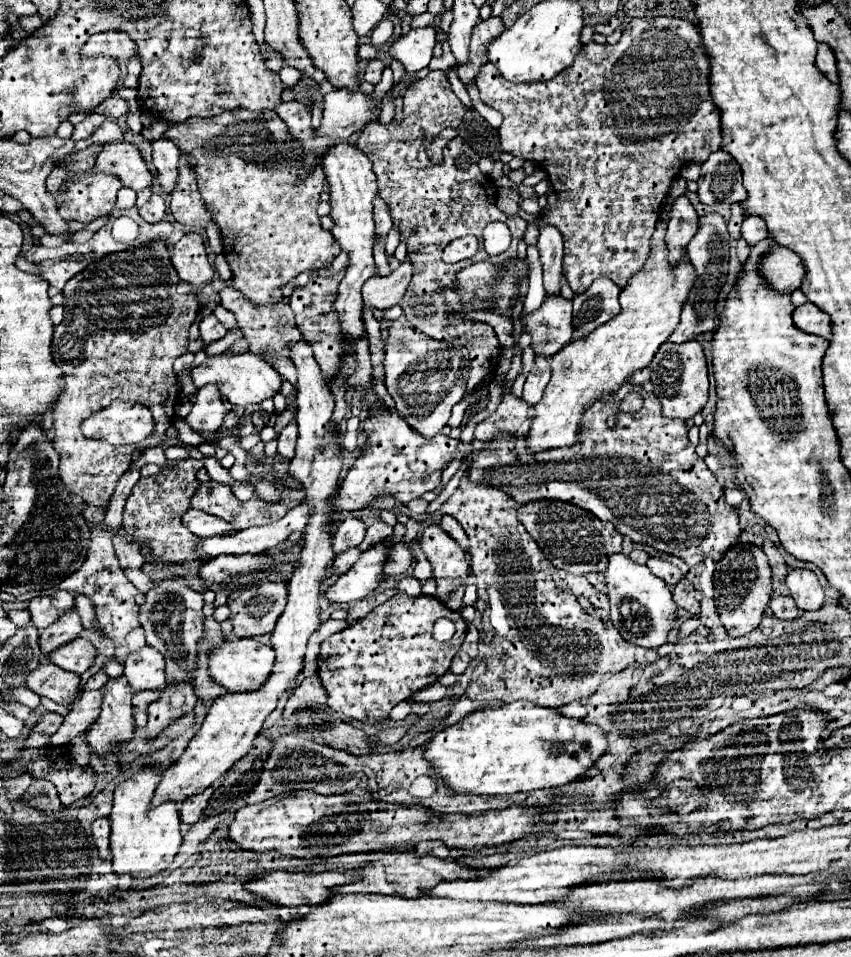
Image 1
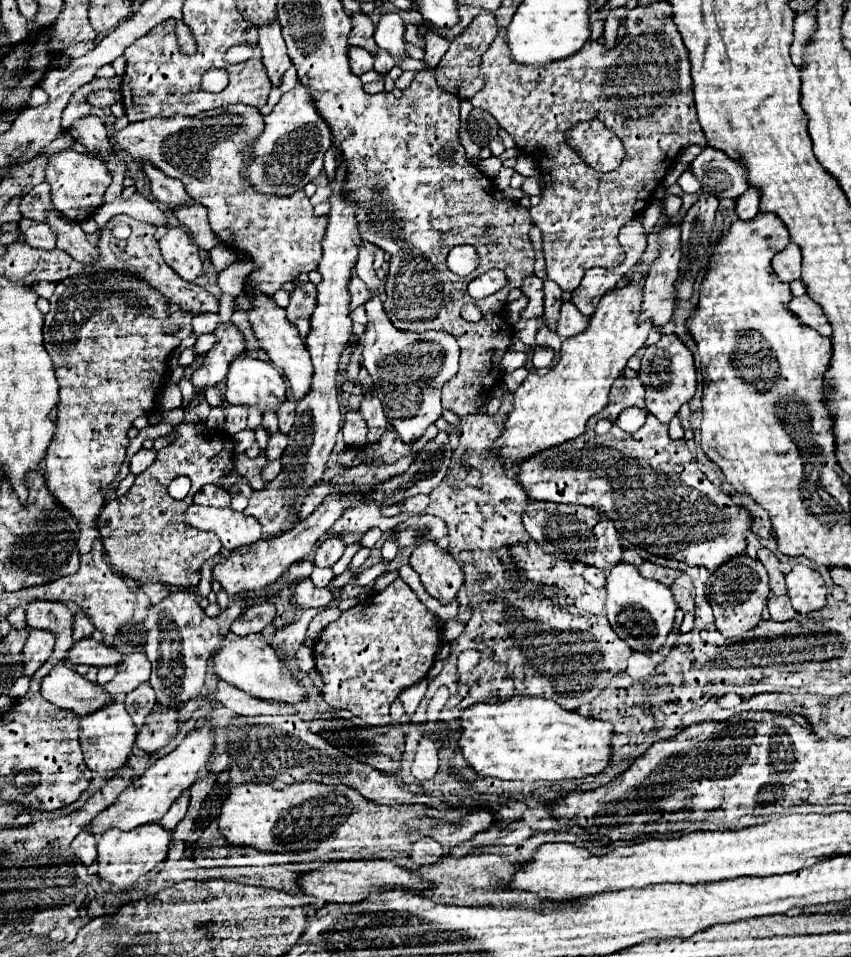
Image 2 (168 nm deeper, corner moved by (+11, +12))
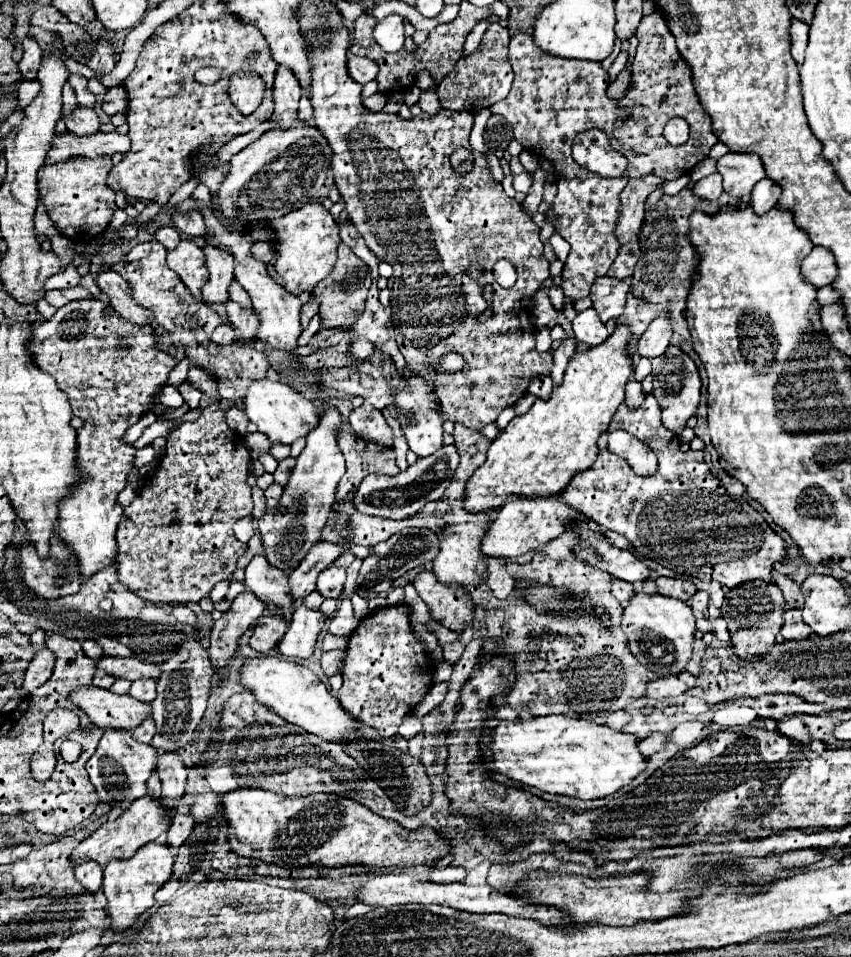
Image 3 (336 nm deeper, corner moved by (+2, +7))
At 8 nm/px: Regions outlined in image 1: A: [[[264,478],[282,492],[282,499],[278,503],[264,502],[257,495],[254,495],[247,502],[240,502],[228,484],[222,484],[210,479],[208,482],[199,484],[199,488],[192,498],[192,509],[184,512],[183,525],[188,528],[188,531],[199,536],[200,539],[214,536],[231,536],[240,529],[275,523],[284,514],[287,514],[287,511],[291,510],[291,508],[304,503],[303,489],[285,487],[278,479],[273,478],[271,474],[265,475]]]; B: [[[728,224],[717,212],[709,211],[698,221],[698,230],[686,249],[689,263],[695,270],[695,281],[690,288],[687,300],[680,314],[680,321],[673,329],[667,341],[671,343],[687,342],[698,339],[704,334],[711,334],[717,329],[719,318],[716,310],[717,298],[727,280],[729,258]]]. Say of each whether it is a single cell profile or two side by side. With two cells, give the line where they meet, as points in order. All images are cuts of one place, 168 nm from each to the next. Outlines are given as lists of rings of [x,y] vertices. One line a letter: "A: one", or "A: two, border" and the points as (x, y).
A: two, border (192, 509), (203, 509), (208, 513), (221, 517), (238, 530)
B: one

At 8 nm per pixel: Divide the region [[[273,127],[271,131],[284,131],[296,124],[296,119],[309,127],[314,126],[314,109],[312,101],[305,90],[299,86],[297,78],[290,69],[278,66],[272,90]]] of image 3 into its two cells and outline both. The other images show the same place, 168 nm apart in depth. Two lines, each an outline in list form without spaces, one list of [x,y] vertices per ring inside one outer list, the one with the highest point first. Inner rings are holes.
[[[278,66],[272,90],[273,98],[273,127],[271,131],[291,129],[298,119],[299,99],[305,90],[299,86],[297,78],[290,69]]]
[[[303,93],[301,99],[299,99],[299,109],[298,110],[298,119],[309,127],[314,126],[314,109],[312,108],[312,101],[310,100],[308,93]]]

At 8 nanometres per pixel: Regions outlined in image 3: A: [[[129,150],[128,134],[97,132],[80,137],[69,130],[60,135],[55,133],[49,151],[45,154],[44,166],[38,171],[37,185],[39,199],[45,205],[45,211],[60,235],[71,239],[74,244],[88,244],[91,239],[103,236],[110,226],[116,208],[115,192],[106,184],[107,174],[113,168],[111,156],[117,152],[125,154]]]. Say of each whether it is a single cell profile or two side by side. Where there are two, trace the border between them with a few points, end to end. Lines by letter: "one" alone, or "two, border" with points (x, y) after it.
A: two, border (110, 157), (86, 158), (74, 156), (66, 160), (44, 165)

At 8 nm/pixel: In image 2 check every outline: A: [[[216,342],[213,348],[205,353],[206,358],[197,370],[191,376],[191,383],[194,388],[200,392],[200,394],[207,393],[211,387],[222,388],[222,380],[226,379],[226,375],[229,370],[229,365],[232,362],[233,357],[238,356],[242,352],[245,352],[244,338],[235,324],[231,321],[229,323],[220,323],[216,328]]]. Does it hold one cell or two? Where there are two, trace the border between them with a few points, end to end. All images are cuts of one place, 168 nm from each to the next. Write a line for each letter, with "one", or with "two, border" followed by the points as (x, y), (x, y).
A: one

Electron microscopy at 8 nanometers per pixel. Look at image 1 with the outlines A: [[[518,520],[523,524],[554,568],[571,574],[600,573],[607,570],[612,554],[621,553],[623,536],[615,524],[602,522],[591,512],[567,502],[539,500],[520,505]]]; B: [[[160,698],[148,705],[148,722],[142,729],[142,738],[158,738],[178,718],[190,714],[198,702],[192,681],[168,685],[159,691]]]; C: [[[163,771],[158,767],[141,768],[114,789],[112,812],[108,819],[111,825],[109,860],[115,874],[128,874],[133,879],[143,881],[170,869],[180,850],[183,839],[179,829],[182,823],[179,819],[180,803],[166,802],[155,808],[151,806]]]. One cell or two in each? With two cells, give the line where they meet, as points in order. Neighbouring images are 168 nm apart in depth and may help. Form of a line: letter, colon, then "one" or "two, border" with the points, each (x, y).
A: one
B: one
C: one

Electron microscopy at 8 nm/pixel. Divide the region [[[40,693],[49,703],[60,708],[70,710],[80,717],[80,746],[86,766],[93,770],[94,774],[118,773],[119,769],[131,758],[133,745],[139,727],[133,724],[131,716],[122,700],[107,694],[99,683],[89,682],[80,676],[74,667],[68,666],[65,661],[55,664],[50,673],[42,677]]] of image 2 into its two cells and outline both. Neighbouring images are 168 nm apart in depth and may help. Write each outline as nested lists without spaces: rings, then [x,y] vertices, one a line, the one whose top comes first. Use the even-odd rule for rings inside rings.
[[[65,661],[55,664],[50,673],[42,677],[40,693],[49,703],[79,716],[95,712],[101,705],[115,700],[99,683],[84,679]]]
[[[115,698],[108,704],[101,705],[95,712],[90,712],[80,717],[80,746],[84,756],[86,766],[93,770],[94,774],[103,774],[106,777],[109,774],[118,773],[119,769],[131,758],[133,745],[135,744],[136,735],[139,727],[133,724],[131,716],[122,702]]]

